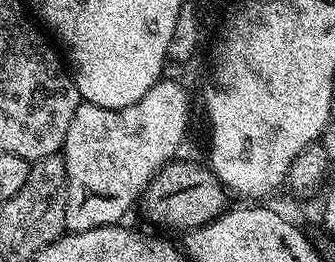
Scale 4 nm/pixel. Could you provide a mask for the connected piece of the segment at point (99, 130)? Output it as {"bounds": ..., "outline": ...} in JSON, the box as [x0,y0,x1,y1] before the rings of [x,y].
{"bounds":[60,79,190,232],"outline":[[[160,79],[146,92],[144,99],[136,99],[132,107],[109,109],[79,104],[76,115],[72,115],[72,127],[68,127],[66,142],[60,150],[68,171],[66,227],[69,232],[92,231],[92,227],[119,224],[123,220],[122,216],[133,205],[135,208],[139,204],[142,192],[152,178],[179,156],[178,148],[190,125],[190,99],[180,82],[166,80]]]}

